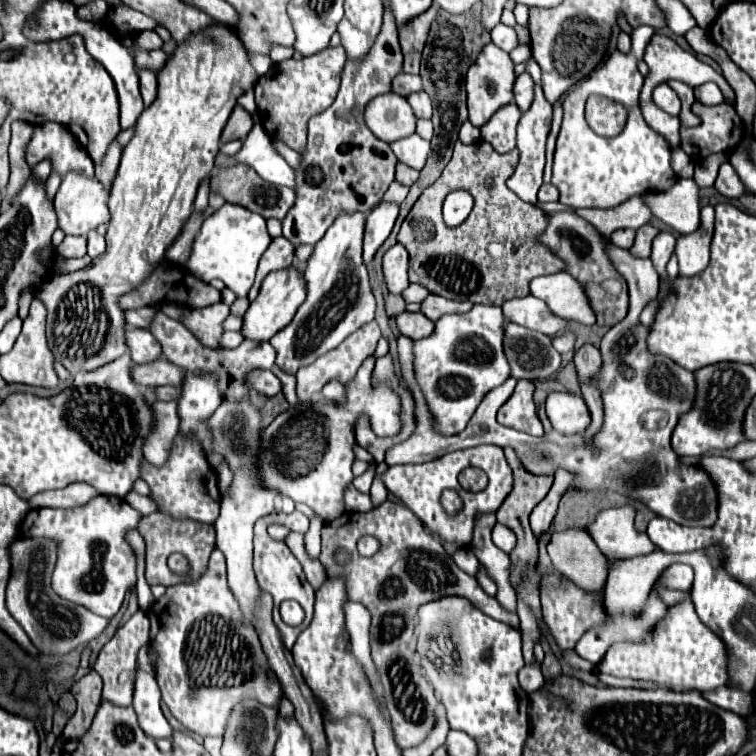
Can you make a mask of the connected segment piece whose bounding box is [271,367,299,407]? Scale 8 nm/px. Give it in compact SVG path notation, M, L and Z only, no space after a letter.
M273 367L271 369L279 379L281 379L281 387L283 387L283 395L285 395L285 399L289 401L289 405L291 407L295 407L297 403L299 403L299 399L297 399L297 393L295 393L295 377L293 375L289 375L289 373L285 373L285 371L281 371L279 367Z

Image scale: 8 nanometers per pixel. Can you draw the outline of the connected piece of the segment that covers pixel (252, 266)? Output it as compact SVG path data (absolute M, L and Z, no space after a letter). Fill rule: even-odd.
M225 203L221 209L217 209L211 217L203 221L201 231L193 239L193 249L183 269L205 283L221 279L231 291L249 291L255 281L259 257L269 247L269 243L271 237L261 215L255 215L253 211L239 205Z

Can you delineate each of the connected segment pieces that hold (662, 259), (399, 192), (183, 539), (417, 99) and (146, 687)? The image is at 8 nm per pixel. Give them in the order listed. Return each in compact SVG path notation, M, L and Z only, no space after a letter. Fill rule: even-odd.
M661 231L661 235L655 237L655 241L653 241L653 251L651 251L653 267L659 271L659 277L661 277L661 279L667 277L665 265L667 265L667 259L669 259L669 257L671 257L671 233Z
M393 181L393 183L389 185L389 189L385 191L385 197L383 197L383 199L395 201L395 203L403 203L403 199L407 197L407 193L409 193L407 187L401 187L397 181Z
M151 513L147 517L141 517L137 531L141 533L141 537L147 543L147 573L145 573L145 577L147 577L149 585L181 583L183 581L183 577L169 571L169 567L167 567L169 553L183 553L189 559L189 565L191 565L189 579L193 579L199 569L203 569L203 573L205 573L209 555L215 549L213 525L205 525L205 523L197 523L197 521L177 521L177 519L169 519L163 513Z
M417 91L413 95L407 95L407 101L415 113L415 117L419 119L429 119L433 113L433 101L427 97L425 91Z
M135 669L133 681L133 709L139 719L139 727L153 739L171 737L173 729L161 713L161 691L153 675Z

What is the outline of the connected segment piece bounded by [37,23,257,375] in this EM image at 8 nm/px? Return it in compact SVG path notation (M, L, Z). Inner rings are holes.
M215 23L205 35L193 35L189 43L177 43L175 51L165 61L165 67L157 71L157 99L145 107L135 123L135 133L123 149L121 165L109 195L111 223L107 229L107 251L95 261L75 273L57 275L45 281L37 299L47 307L47 343L55 359L71 373L91 371L113 359L121 357L125 349L123 337L123 311L117 307L119 295L141 285L149 273L163 261L167 247L181 233L183 223L189 219L199 183L211 173L215 155L219 151L221 131L237 105L239 95L253 89L257 73L249 63L249 55L229 25Z

